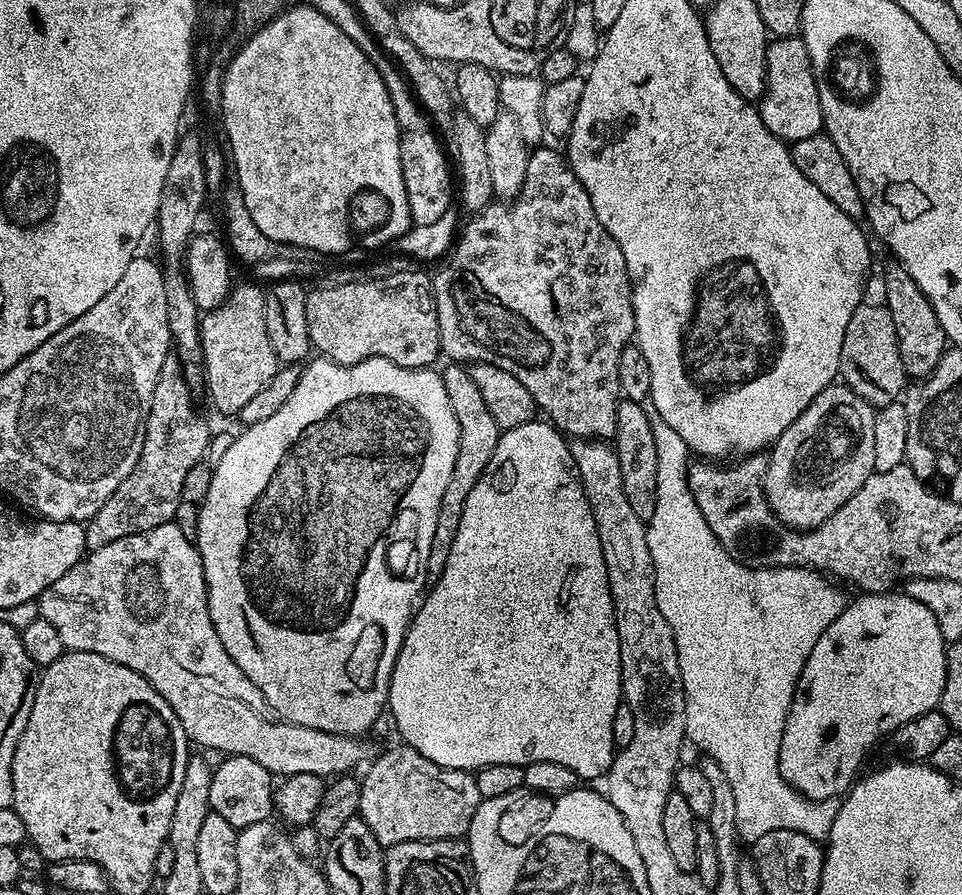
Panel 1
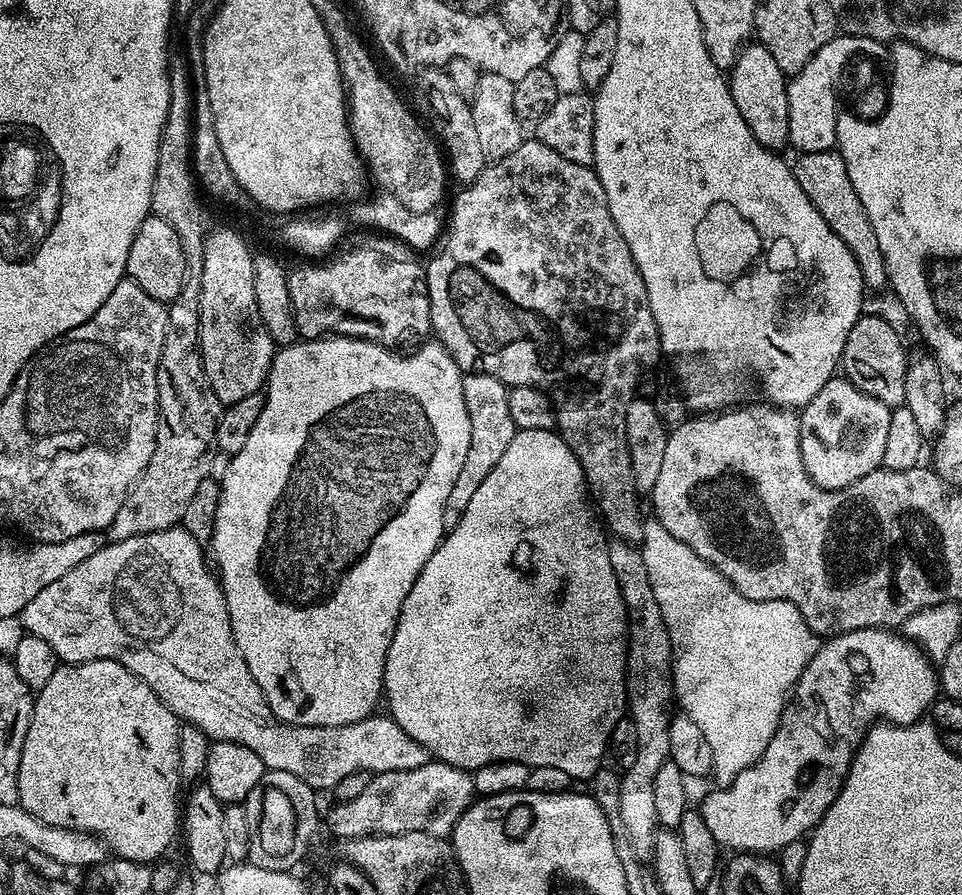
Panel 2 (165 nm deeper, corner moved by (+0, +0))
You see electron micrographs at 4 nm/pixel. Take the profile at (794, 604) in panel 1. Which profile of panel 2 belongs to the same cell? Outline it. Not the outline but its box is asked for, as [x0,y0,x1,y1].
[642,519,822,786]

